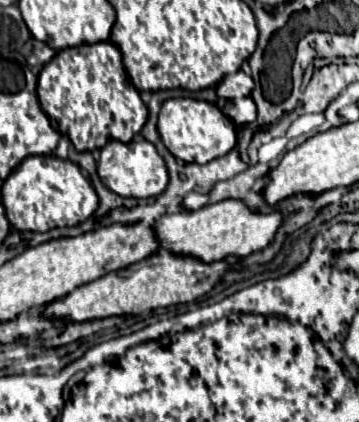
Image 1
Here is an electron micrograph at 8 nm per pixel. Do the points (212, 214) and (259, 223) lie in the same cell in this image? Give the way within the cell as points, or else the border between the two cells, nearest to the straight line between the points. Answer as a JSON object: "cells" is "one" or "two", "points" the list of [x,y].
{"cells":"one","points":[[237,222]]}

